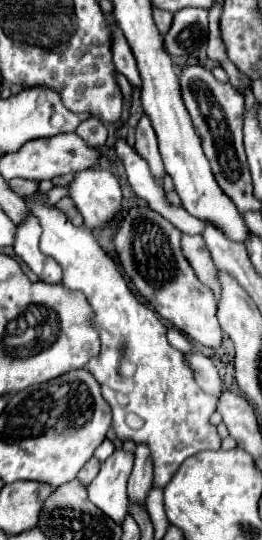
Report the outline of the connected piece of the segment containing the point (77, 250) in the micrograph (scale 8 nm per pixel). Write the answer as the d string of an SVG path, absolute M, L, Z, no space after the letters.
M34 202L32 210L34 216L38 216L42 226L42 238L40 248L54 260L58 260L64 268L64 286L70 290L80 290L88 298L96 318L96 330L100 332L102 350L96 358L88 362L88 370L98 380L102 388L104 400L112 408L112 430L120 442L132 440L134 444L146 444L150 448L152 464L154 464L154 486L164 488L174 472L180 468L180 464L202 452L202 450L218 450L220 448L220 436L216 432L216 426L210 424L210 414L216 410L214 396L202 392L194 380L192 368L186 364L186 356L170 346L166 338L166 326L158 320L152 308L140 304L136 296L126 286L126 280L118 268L118 264L98 246L94 240L90 228L76 228L68 218L58 212L54 206L46 206L42 202Z

